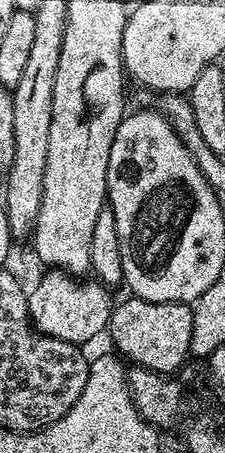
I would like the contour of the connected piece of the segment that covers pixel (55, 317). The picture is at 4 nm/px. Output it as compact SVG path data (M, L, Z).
M49 269L44 273L46 275L38 281L37 288L28 292L29 318L36 330L68 343L86 345L108 328L115 306L115 299L109 296L112 295L110 288L96 281L81 283L85 281L60 269Z

